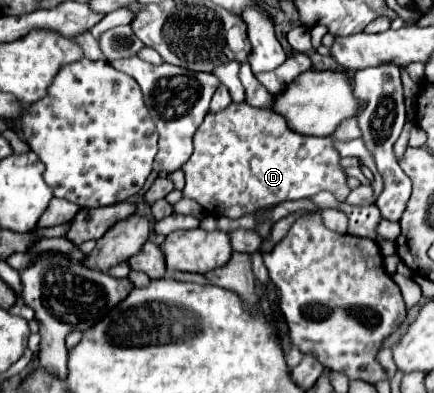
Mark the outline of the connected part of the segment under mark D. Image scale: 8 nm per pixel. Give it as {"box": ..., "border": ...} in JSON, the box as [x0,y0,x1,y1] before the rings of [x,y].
{"box":[183,103,349,219],"border":[[[231,103],[227,109],[219,113],[207,113],[205,121],[201,123],[201,127],[193,137],[193,145],[195,151],[191,159],[183,165],[185,171],[183,197],[197,201],[211,215],[225,215],[229,219],[239,219],[263,207],[271,207],[281,201],[313,197],[321,191],[333,193],[335,199],[343,203],[349,193],[345,171],[339,165],[341,157],[331,145],[331,139],[297,133],[289,129],[285,117],[275,111],[255,109],[247,103]]]}

